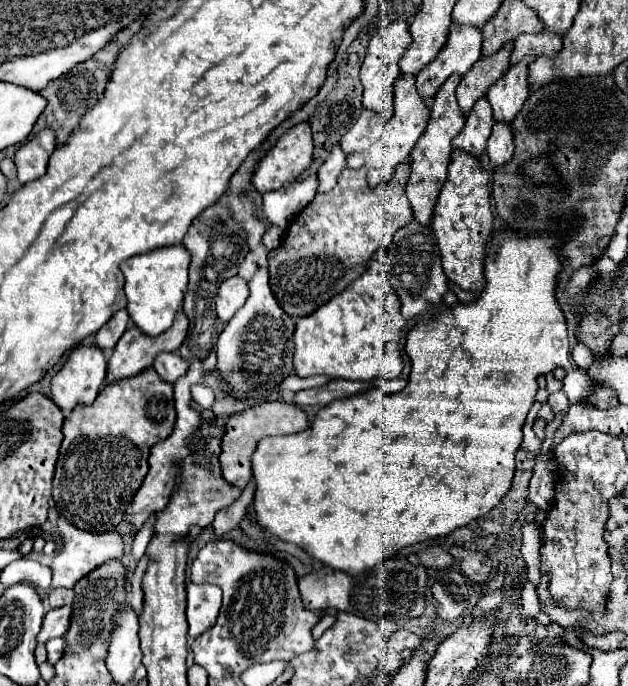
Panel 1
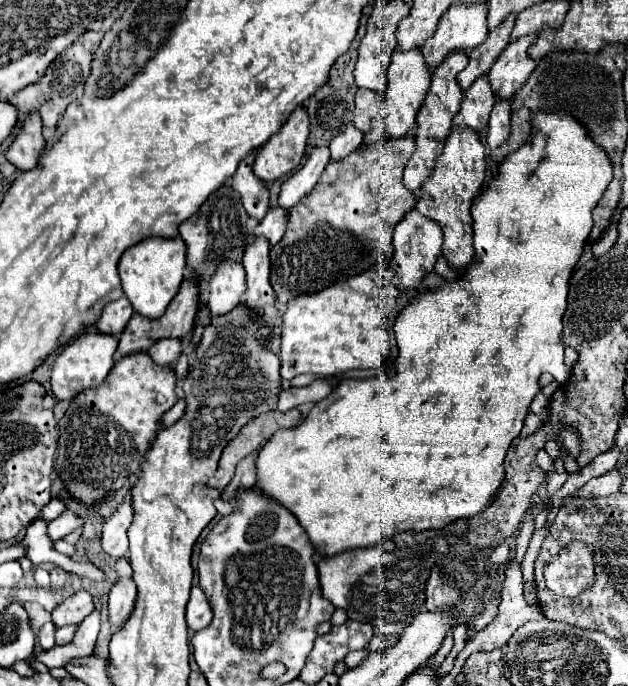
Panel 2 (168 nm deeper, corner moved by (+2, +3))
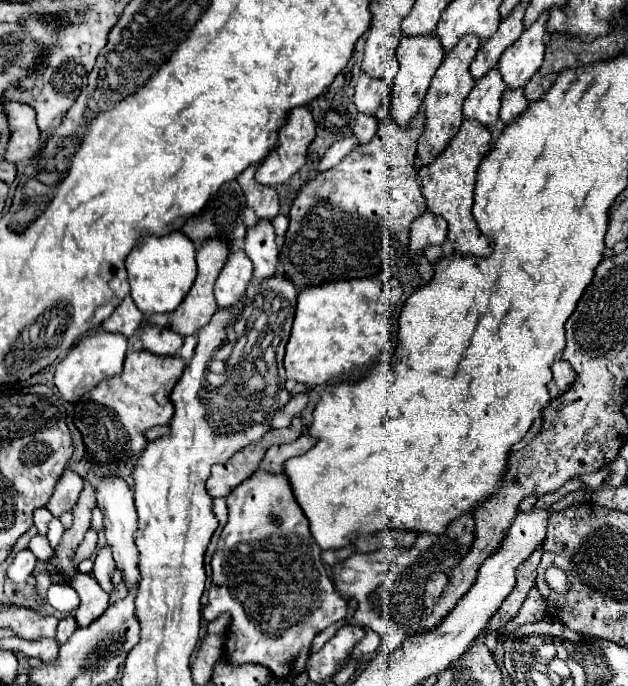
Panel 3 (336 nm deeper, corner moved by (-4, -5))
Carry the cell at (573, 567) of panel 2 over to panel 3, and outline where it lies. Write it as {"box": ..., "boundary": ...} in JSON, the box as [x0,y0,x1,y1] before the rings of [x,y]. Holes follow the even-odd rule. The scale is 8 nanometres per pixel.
{"box":[546,566,570,594],"boundary":[[[550,566],[546,570],[546,582],[548,586],[556,592],[556,594],[568,594],[570,592],[570,582],[568,582],[568,576],[562,568],[558,566]]]}

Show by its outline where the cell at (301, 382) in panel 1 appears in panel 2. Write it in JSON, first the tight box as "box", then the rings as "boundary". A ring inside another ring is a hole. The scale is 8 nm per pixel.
{"box":[148,340,182,368],"boundary":[[[158,340],[158,344],[154,344],[148,350],[148,354],[156,360],[156,364],[170,366],[170,368],[174,368],[180,352],[182,352],[180,340]]]}

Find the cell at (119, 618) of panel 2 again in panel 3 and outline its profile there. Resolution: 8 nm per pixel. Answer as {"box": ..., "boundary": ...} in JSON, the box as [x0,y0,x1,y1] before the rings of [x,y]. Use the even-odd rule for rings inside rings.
{"box":[96,478,140,590],"boundary":[[[106,478],[106,480],[100,482],[96,498],[98,498],[98,508],[104,514],[106,540],[112,546],[116,568],[122,572],[126,588],[132,590],[140,582],[140,570],[138,570],[138,558],[140,558],[140,554],[138,554],[138,548],[134,544],[134,532],[138,528],[138,516],[136,516],[136,508],[134,508],[134,496],[132,496],[132,492],[130,492],[130,488],[126,486],[124,480],[120,480],[120,478]]]}

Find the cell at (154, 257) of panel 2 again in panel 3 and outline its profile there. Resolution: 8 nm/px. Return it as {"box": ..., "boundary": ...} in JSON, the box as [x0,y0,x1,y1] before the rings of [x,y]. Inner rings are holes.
{"box":[126,232,196,314],"boundary":[[[182,232],[142,236],[126,258],[134,304],[144,314],[164,314],[178,308],[196,278],[196,246]]]}

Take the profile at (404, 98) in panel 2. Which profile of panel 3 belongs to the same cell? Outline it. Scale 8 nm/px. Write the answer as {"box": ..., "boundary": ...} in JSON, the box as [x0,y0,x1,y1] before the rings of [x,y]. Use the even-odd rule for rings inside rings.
{"box":[392,34,444,128],"boundary":[[[436,34],[432,36],[416,36],[416,38],[402,38],[400,48],[396,50],[396,58],[400,62],[400,70],[394,78],[392,86],[392,118],[400,128],[408,128],[410,120],[418,114],[420,104],[430,88],[430,80],[434,78],[438,66],[444,60],[444,48],[440,48],[440,42],[436,40]]]}

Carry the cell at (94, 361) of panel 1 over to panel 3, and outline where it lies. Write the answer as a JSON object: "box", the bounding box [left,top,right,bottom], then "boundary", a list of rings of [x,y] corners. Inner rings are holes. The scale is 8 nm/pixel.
{"box":[54,332,126,402],"boundary":[[[96,332],[96,334],[84,336],[56,368],[54,384],[60,392],[60,396],[66,402],[80,400],[86,392],[90,392],[94,386],[98,386],[104,378],[118,376],[122,372],[124,356],[126,356],[126,338],[124,336],[116,336],[116,334],[108,334],[108,332]]]}

